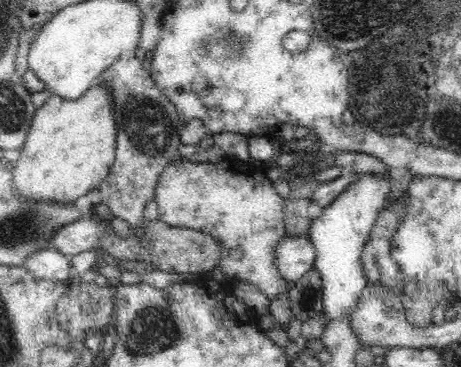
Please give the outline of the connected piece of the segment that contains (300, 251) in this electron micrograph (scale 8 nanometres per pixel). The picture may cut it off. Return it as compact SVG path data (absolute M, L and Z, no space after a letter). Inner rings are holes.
M306 235L298 238L286 236L278 243L275 257L277 270L292 287L313 268L314 246Z

